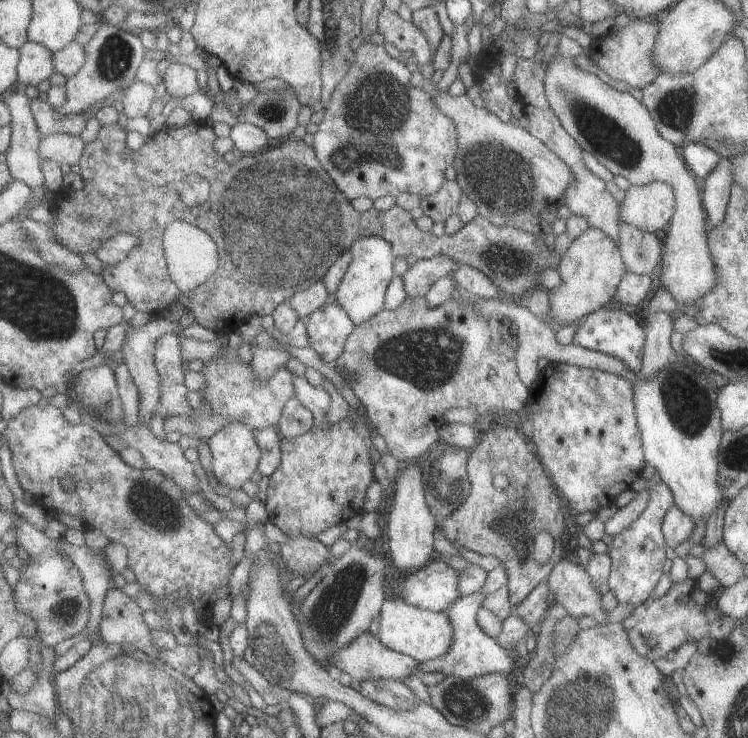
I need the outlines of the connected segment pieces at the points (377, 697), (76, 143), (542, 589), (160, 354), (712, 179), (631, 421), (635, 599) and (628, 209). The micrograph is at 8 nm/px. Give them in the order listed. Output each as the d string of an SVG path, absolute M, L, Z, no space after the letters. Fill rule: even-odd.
M371 679L362 683L361 694L375 702L398 711L414 708L416 696L402 681L393 679Z
M55 133L43 139L40 154L44 160L54 160L60 165L80 163L87 148L86 140L81 136L67 133Z
M546 581L540 582L525 600L520 604L512 607L512 614L522 618L526 622L526 626L530 628L533 633L539 627L545 614L550 610L551 604L548 602L549 587Z
M170 332L165 336L162 336L161 341L157 345L157 368L158 374L162 378L162 411L165 414L169 414L170 417L178 416L194 416L194 408L188 401L188 394L191 394L188 384L186 384L186 370L182 368L185 362L184 348L181 342L182 336L178 333Z
M722 158L715 170L704 180L705 186L702 190L702 206L706 212L706 221L710 228L716 228L727 212L732 182L730 172L730 160Z
M552 361L545 370L542 370L542 372L538 374L538 379L529 389L529 392L530 397L528 398L528 402L526 402L527 416L529 420L532 421L534 428L534 434L532 434L530 444L535 448L536 456L538 456L540 464L542 464L542 468L546 470L550 482L554 484L554 488L556 488L560 499L565 505L570 506L578 514L586 513L587 511L596 514L598 510L606 508L606 506L610 506L610 504L615 504L618 495L631 489L631 485L641 477L645 467L642 444L640 442L640 430L638 430L638 426L636 426L636 416L634 416L632 383L624 377L615 376L614 374L599 369Z
M651 481L647 490L636 493L629 504L618 508L618 512L604 522L605 534L614 537L608 546L611 572L607 584L618 603L636 607L642 605L650 599L650 594L662 578L667 546L661 529L664 516L672 506L675 505L670 488L664 482L657 484Z
M653 181L646 185L632 185L619 205L619 220L644 232L656 233L672 219L675 195L666 182Z

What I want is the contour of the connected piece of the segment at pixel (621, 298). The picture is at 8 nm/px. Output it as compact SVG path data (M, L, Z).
M627 271L623 275L622 282L618 284L614 299L622 304L639 306L646 303L652 295L651 276L648 274L637 274Z

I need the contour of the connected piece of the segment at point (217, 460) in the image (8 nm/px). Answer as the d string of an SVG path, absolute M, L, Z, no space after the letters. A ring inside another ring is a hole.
M233 421L210 439L214 456L214 471L222 485L230 489L243 489L259 471L264 452L258 444L258 434L253 427Z

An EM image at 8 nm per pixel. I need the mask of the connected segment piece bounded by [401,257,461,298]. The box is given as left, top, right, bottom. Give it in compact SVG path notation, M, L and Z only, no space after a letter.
M448 257L418 259L401 277L404 292L410 298L424 297L440 278L451 276L460 266Z

